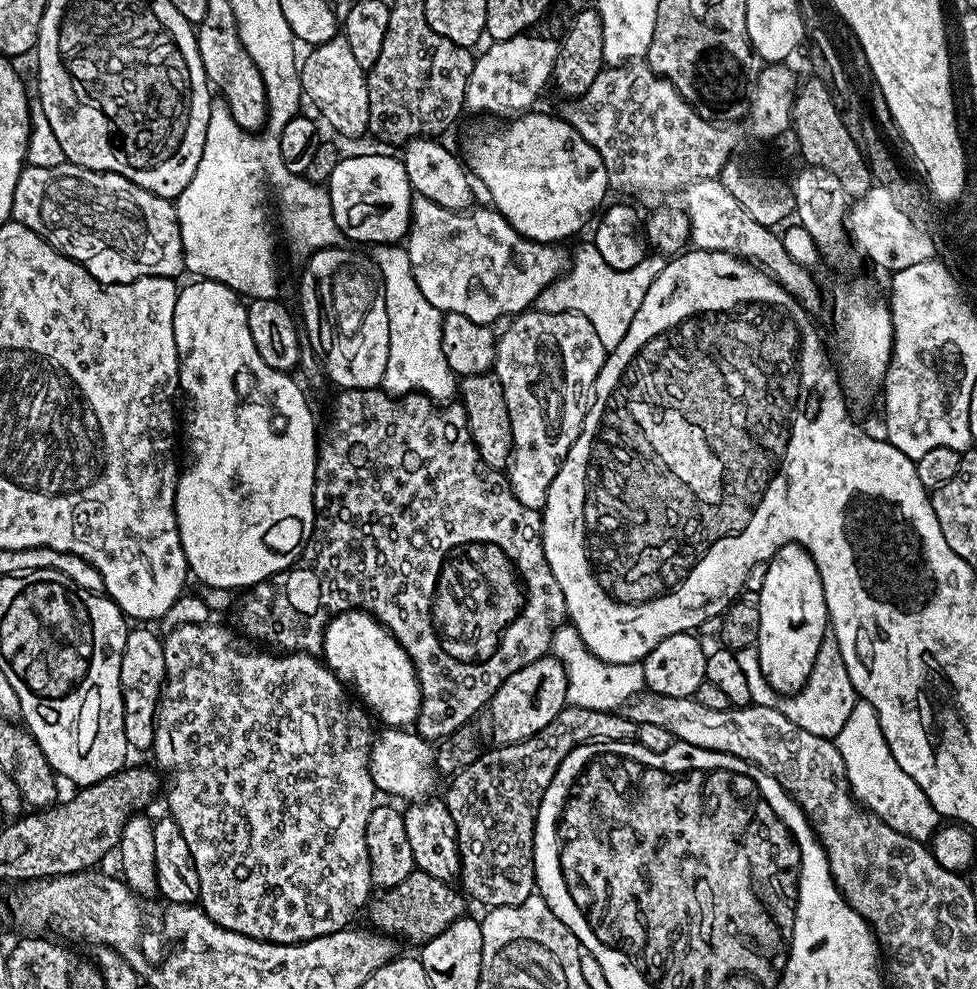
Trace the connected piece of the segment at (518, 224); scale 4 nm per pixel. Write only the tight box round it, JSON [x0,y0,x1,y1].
[466,110,610,244]

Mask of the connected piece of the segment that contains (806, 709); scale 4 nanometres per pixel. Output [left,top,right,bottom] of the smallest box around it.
[735,634,858,740]

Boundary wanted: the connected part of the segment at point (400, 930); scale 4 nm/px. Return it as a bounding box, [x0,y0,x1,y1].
[366,870,465,946]

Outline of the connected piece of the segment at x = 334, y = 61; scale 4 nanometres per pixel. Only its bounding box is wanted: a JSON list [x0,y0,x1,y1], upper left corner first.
[300,34,370,140]

